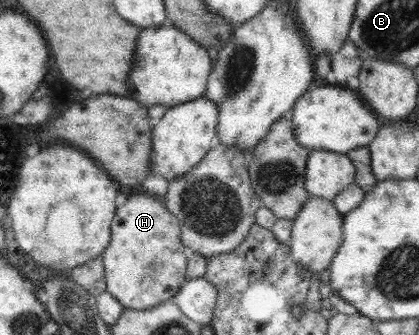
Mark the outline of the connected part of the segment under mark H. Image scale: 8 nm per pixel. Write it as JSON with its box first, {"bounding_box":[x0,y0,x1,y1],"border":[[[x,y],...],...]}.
{"bounding_box":[101,193,188,311],"border":[[[145,193],[122,196],[124,204],[116,210],[112,225],[112,237],[101,254],[105,269],[106,291],[125,308],[143,311],[162,302],[172,301],[180,286],[186,281],[188,248],[181,240],[181,223],[164,206],[161,198]]]}

